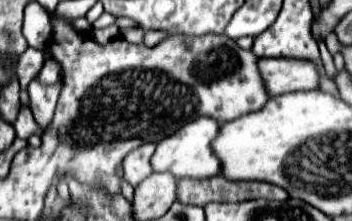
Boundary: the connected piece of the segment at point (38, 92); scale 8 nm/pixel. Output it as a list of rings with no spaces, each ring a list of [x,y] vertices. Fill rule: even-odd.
[[[35,76],[31,82],[29,82],[29,98],[31,98],[31,110],[33,110],[33,116],[35,120],[47,128],[51,118],[53,118],[53,112],[55,112],[55,106],[57,106],[57,98],[59,98],[59,90],[61,90],[61,82],[55,82],[51,86],[45,86],[39,82],[39,78]]]

